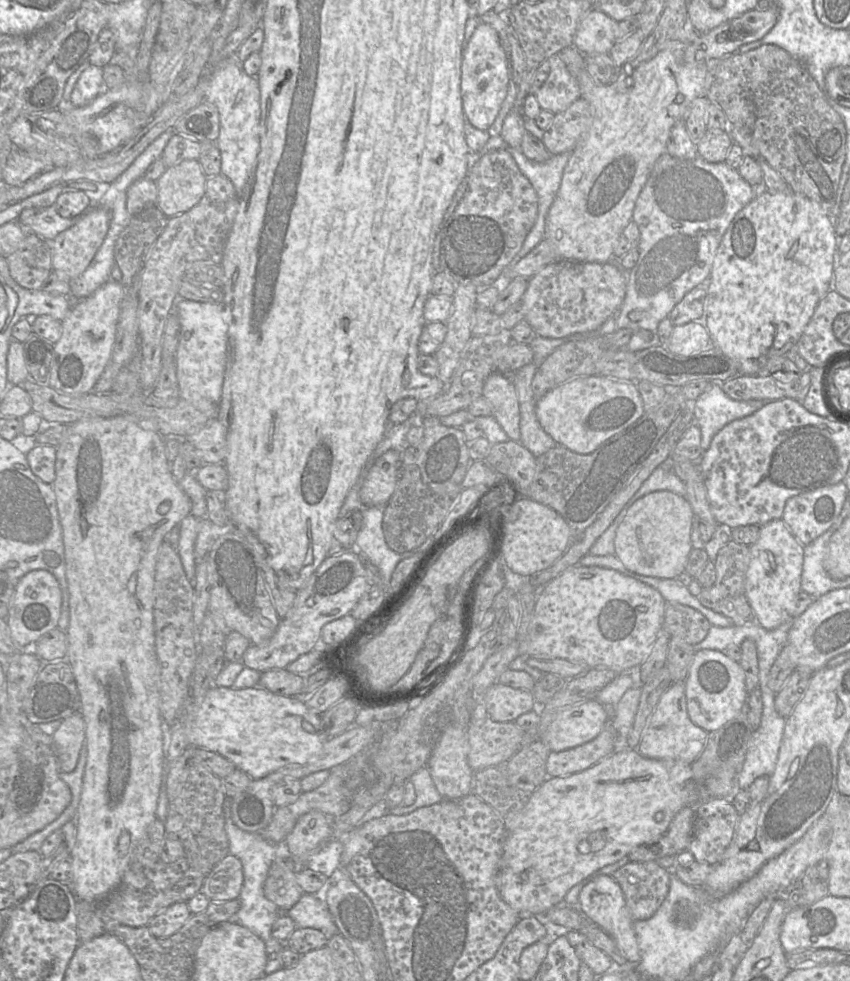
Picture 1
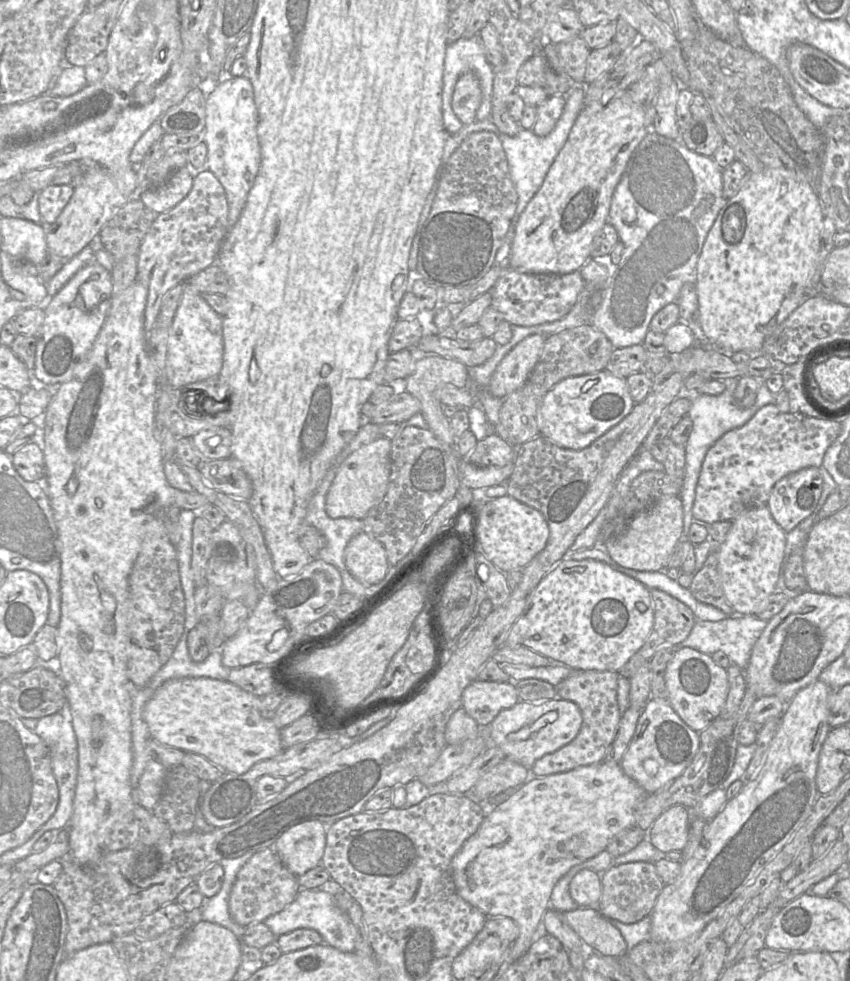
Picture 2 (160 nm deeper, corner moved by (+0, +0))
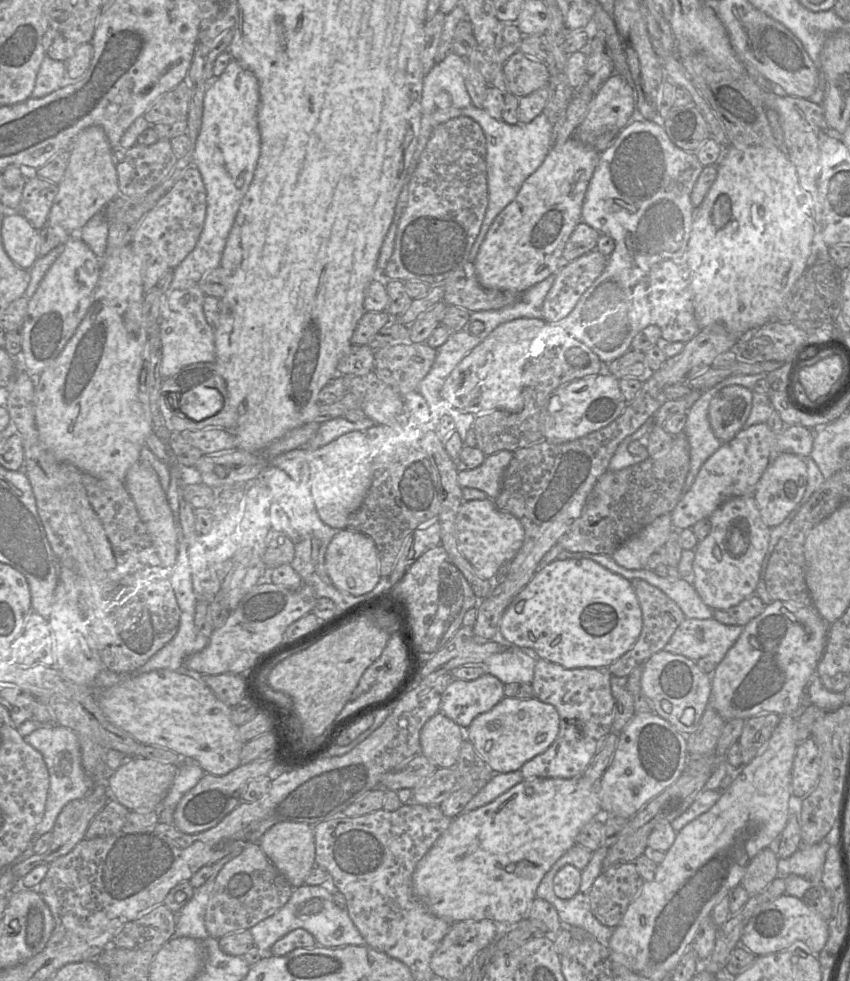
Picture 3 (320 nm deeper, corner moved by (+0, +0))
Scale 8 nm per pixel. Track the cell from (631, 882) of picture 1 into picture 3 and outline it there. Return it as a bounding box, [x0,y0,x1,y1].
[589,862,644,928]

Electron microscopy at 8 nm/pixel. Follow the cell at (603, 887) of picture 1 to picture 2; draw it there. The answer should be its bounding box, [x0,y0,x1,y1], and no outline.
[569,869,602,910]

